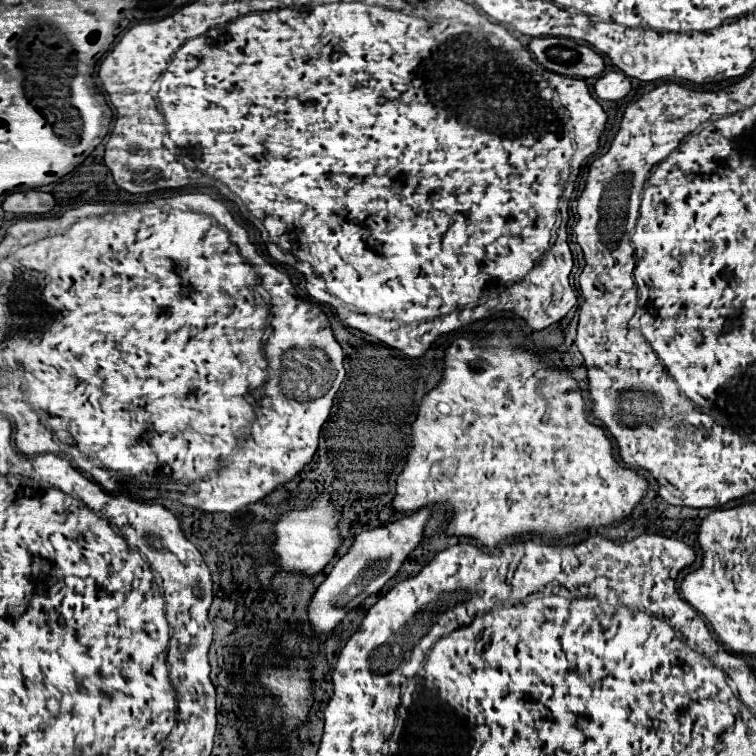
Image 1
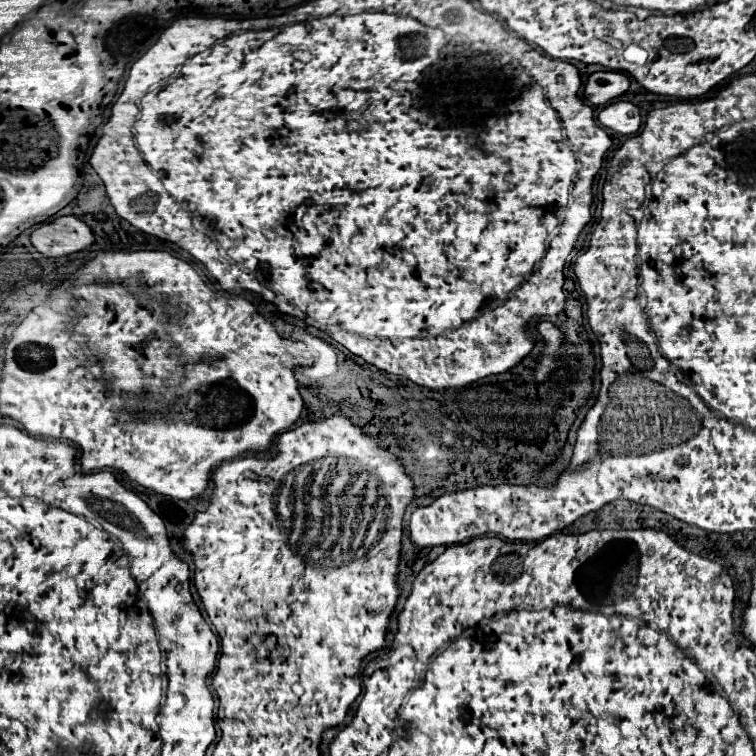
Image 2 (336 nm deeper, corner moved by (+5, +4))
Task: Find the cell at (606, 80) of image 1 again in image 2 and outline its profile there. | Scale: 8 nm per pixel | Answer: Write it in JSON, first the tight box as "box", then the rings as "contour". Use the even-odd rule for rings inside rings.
{"box":[599,100,641,136],"contour":[[[617,100],[615,104],[609,104],[599,112],[599,122],[603,128],[609,128],[623,136],[633,136],[641,128],[641,116],[639,108],[631,102]]]}

